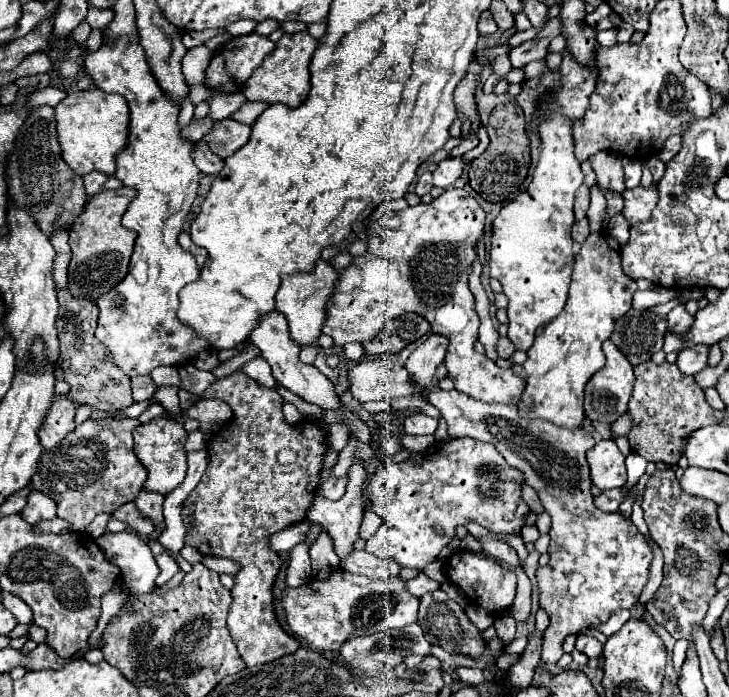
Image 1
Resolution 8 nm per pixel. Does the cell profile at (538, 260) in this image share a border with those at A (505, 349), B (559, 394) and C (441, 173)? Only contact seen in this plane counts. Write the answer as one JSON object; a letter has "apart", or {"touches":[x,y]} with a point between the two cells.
{"A":{"touches":[511,342]},"B":{"touches":[561,309]},"C":"apart"}

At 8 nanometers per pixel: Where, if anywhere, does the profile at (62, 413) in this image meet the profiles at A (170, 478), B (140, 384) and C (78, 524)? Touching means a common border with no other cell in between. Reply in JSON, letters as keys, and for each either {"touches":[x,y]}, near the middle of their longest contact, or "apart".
{"A":"apart","B":"apart","C":{"touches":[61,440]}}

